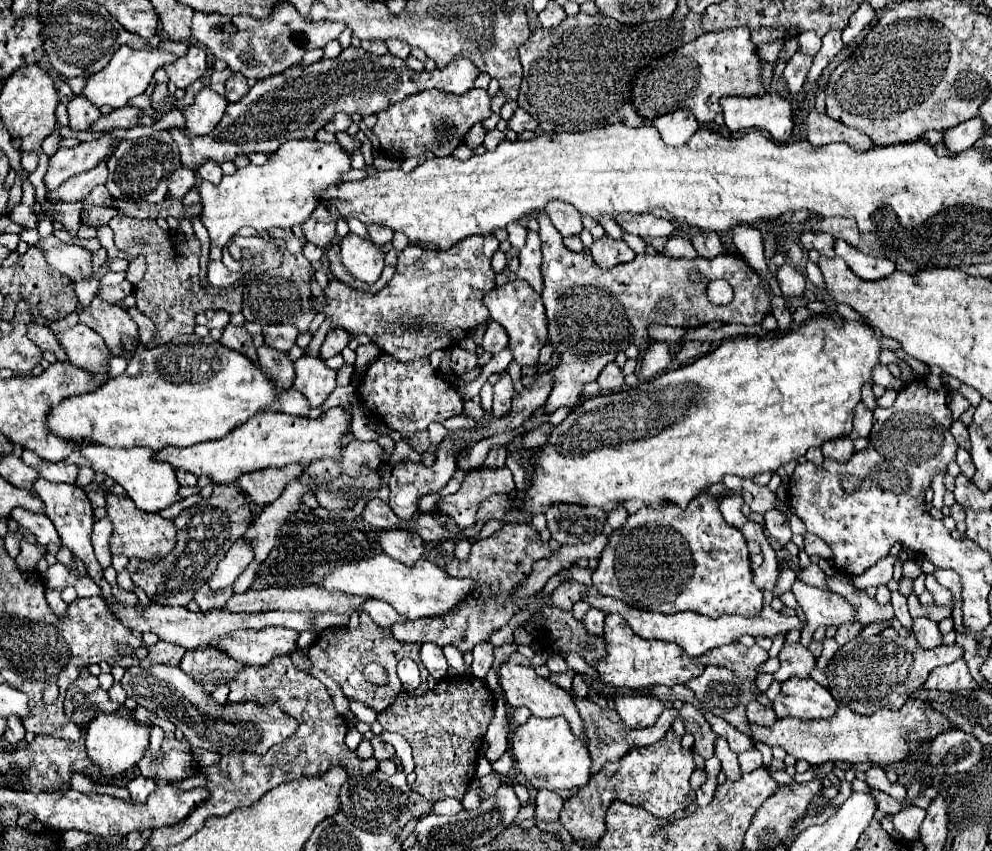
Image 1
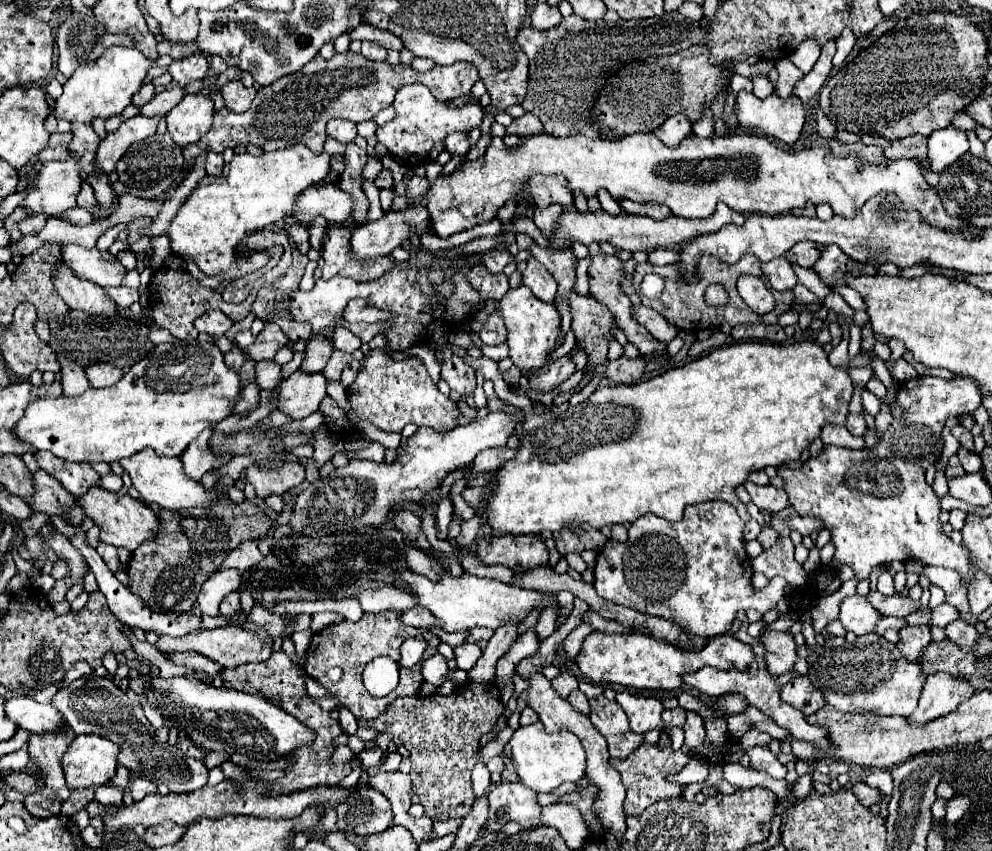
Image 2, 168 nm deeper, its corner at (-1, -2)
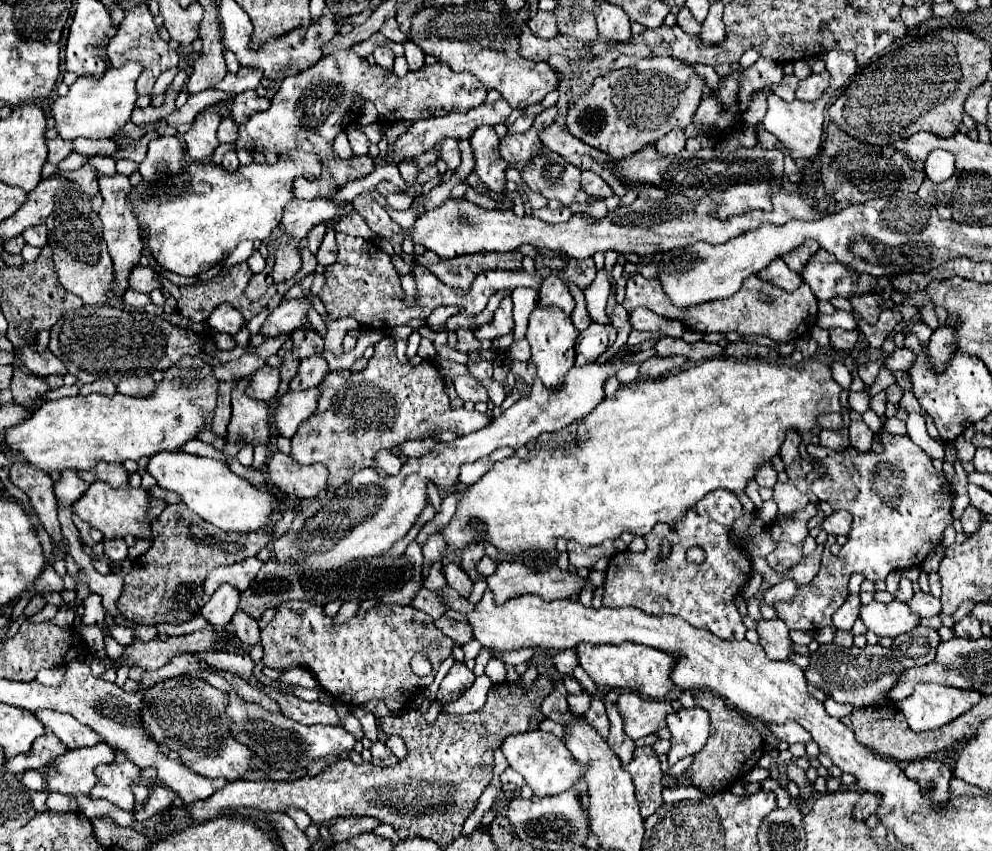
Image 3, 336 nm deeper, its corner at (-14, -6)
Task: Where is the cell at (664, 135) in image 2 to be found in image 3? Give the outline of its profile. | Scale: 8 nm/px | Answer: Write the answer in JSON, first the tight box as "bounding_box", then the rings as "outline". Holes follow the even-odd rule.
{"bounding_box":[657,129,685,155],"outline":[[[671,129],[663,139],[657,141],[657,151],[661,155],[669,155],[669,153],[679,153],[685,147],[685,133],[683,129]]]}

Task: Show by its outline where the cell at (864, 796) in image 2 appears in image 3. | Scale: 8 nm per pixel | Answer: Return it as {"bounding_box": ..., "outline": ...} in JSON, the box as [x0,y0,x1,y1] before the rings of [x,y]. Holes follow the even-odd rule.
{"bounding_box":[855,791,881,819],"outline":[[[869,791],[861,793],[859,807],[855,807],[855,815],[859,815],[859,819],[867,819],[871,813],[875,813],[875,811],[877,811],[879,801],[881,801],[881,797],[879,797],[879,795],[871,795]]]}

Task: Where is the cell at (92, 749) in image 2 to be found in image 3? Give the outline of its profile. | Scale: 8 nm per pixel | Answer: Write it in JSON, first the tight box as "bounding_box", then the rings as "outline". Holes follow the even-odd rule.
{"bounding_box":[45,743,115,795],"outline":[[[97,743],[93,747],[71,749],[55,759],[53,769],[45,769],[47,791],[59,791],[65,795],[89,795],[97,783],[95,767],[101,763],[113,763],[115,751],[107,743]]]}

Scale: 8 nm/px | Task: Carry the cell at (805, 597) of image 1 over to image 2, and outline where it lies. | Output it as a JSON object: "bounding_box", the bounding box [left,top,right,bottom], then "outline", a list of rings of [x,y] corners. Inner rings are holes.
{"bounding_box":[840,595,884,635],"outline":[[[862,595],[846,597],[842,601],[842,605],[840,605],[840,621],[842,621],[842,625],[848,631],[856,633],[856,635],[874,633],[878,621],[882,617],[884,615],[878,615],[878,611],[874,611],[874,607]]]}

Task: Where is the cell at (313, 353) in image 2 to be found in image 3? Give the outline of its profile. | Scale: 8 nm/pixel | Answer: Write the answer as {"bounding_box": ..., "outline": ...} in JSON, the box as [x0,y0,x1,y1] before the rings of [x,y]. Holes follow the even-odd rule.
{"bounding_box":[289,355,329,391],"outline":[[[311,355],[307,359],[301,361],[299,365],[299,371],[297,375],[293,377],[289,389],[297,391],[297,389],[311,389],[311,387],[317,387],[325,375],[329,373],[329,365],[327,361],[321,357],[321,355]]]}

